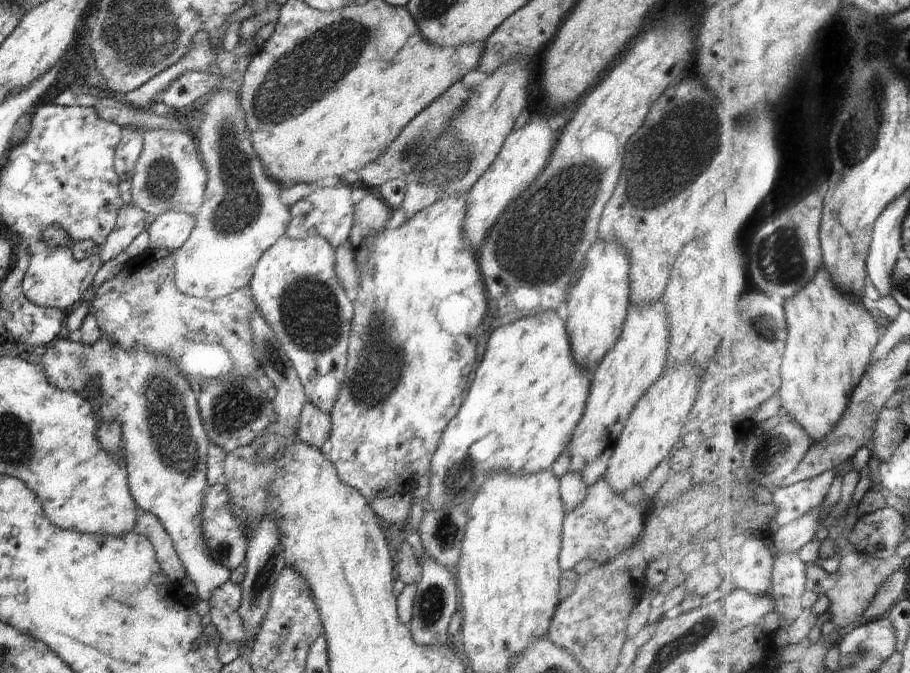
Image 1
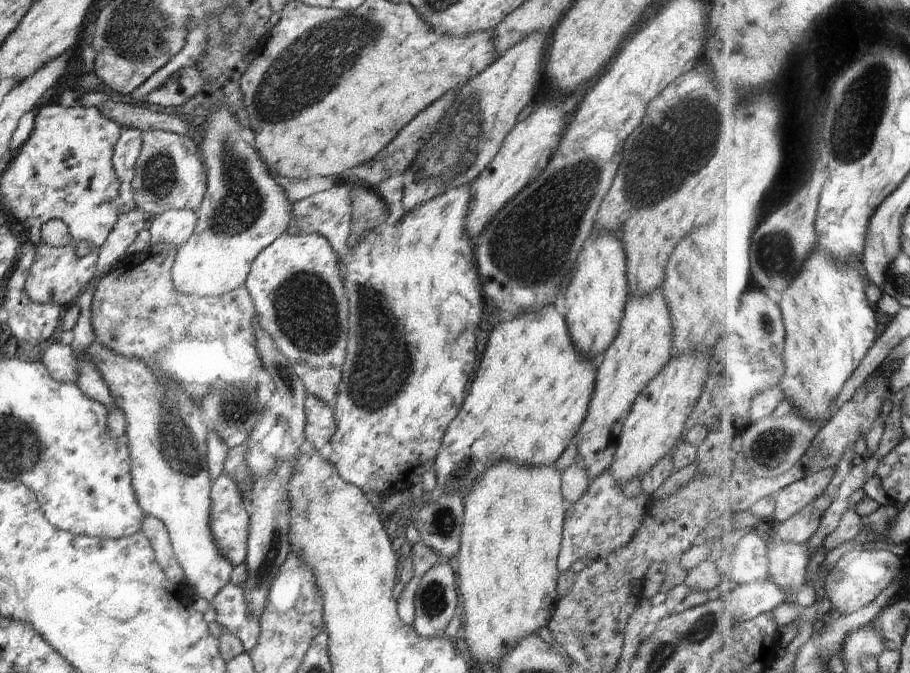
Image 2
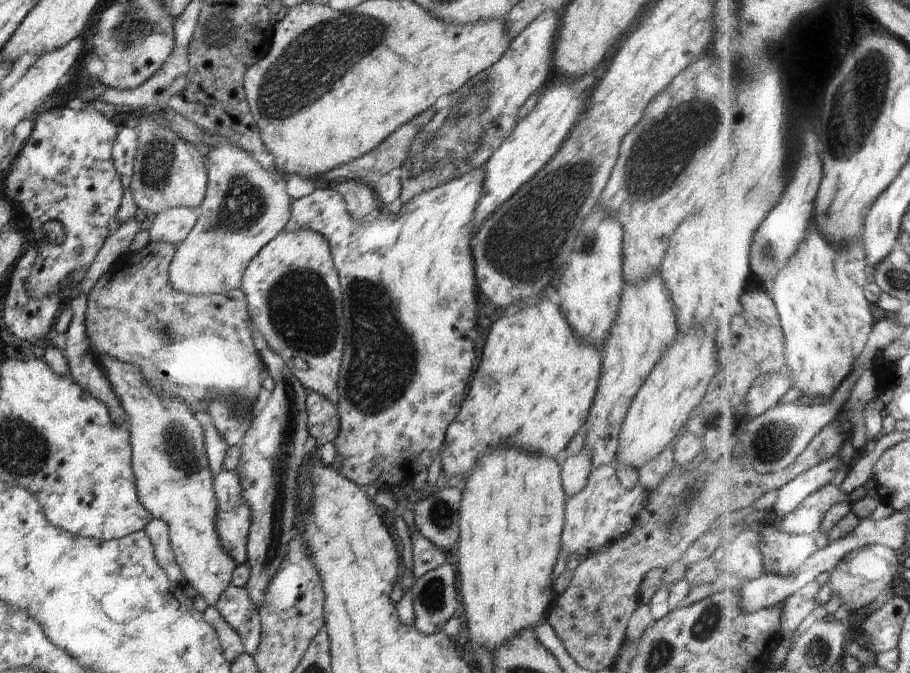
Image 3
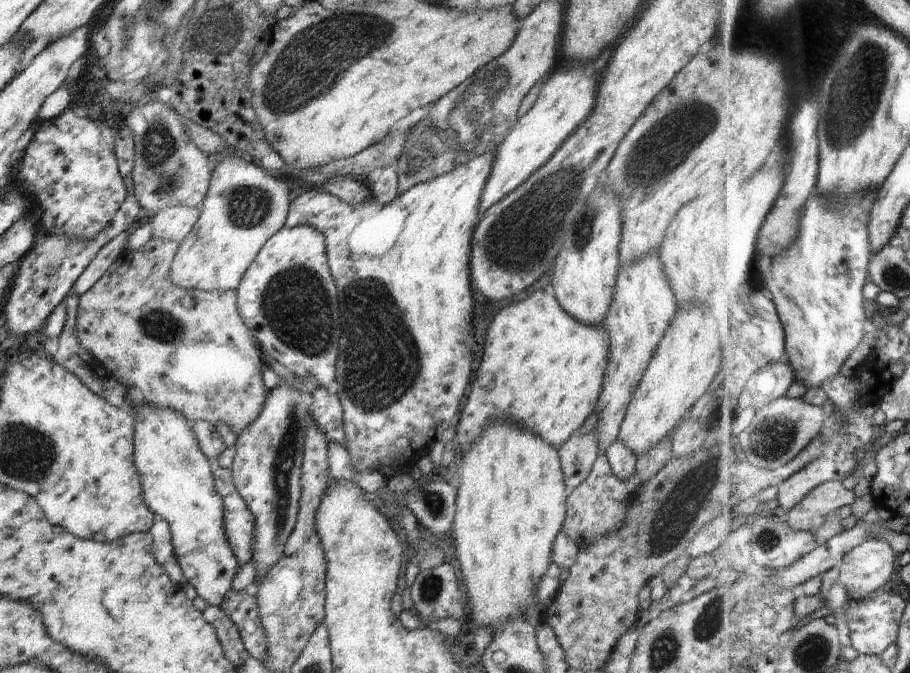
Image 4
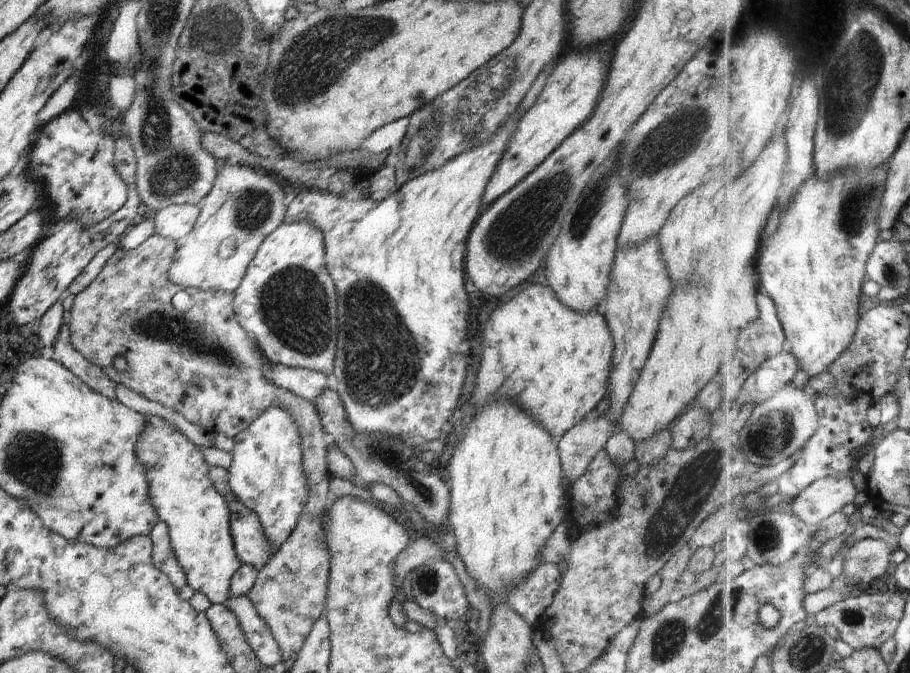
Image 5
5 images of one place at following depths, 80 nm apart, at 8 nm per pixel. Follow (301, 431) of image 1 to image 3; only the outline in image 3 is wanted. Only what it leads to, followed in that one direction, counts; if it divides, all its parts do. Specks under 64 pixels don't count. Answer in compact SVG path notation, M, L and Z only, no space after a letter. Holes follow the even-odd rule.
M307 391L305 405L311 443L320 448L326 442L332 442L340 428L337 405L314 391Z

